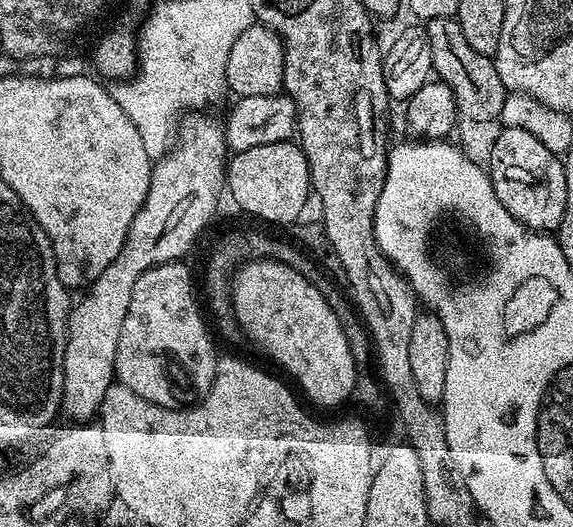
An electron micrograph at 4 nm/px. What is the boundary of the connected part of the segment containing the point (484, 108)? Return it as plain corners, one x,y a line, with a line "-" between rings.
457,18
427,19
424,30
428,37
428,49
432,53
433,74
452,89
458,105
458,114
470,123
494,123
501,120
504,101
508,94
500,73
496,73
493,58
476,53
464,37

